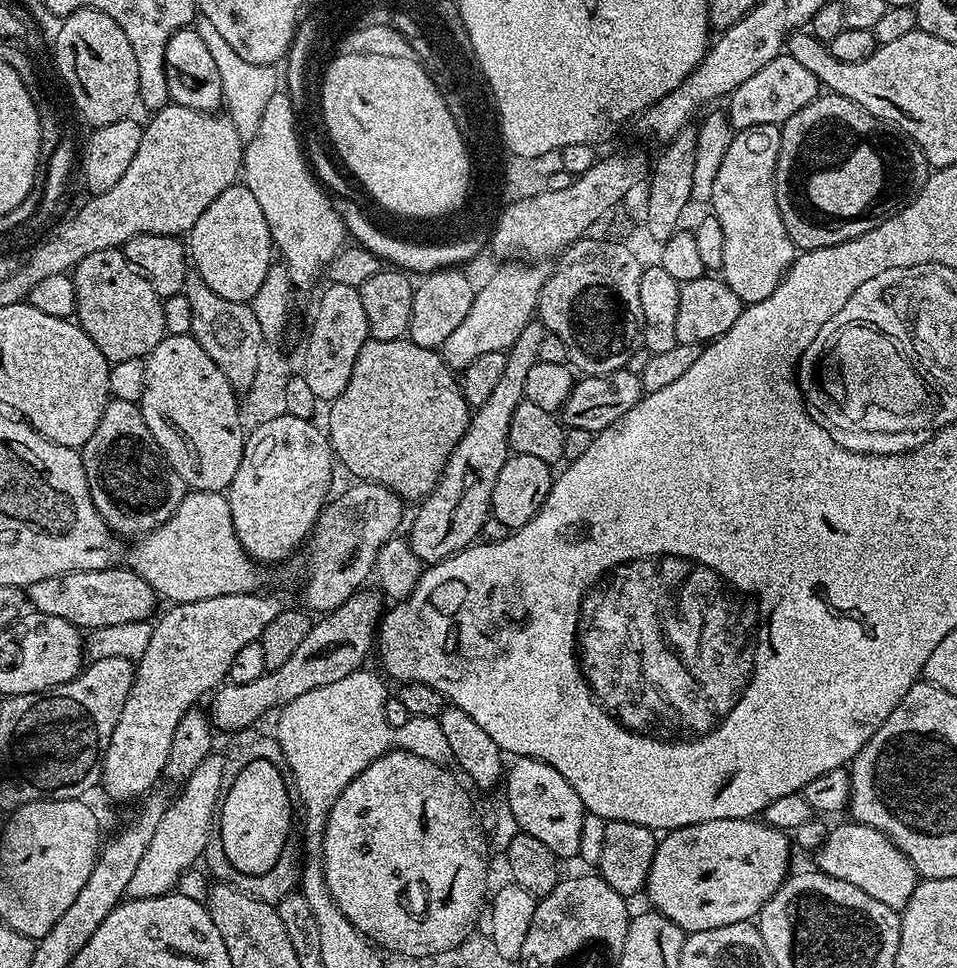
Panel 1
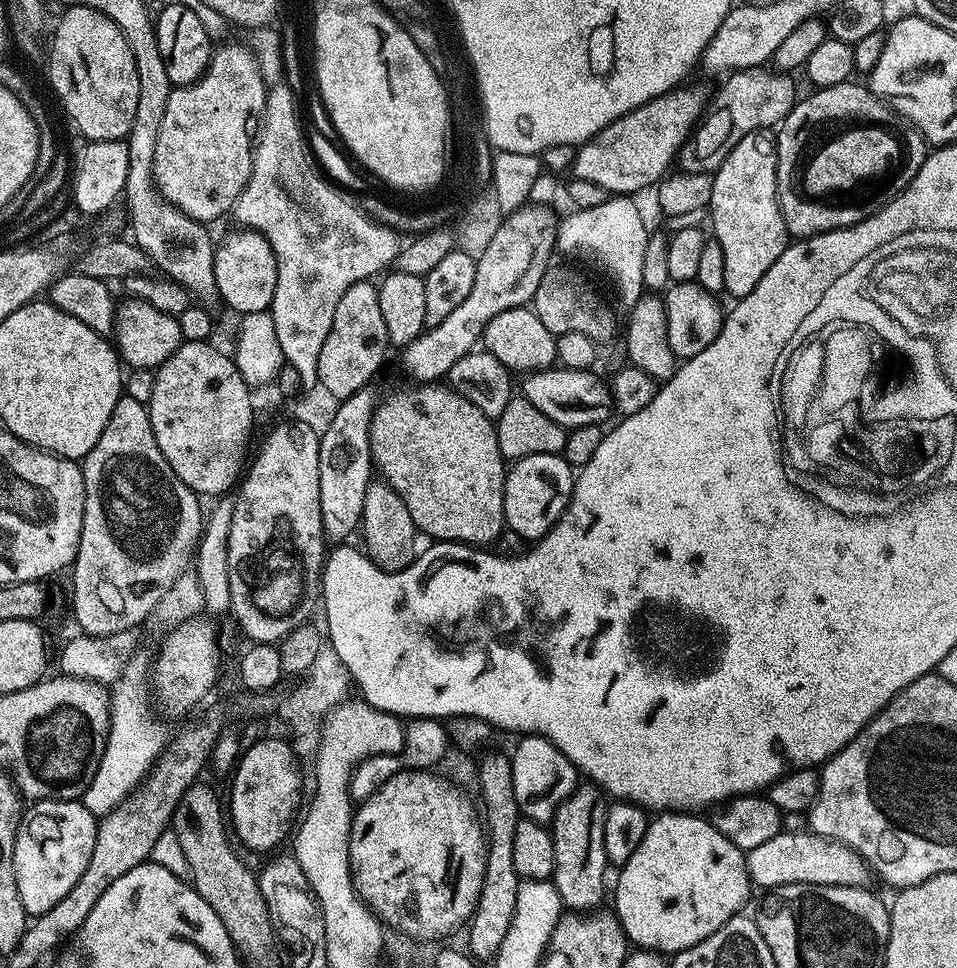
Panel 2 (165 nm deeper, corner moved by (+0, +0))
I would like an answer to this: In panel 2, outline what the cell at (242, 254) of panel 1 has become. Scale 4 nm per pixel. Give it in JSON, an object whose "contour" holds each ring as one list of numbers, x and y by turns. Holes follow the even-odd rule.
{"contour":[[236,231,240,232,232,232,224,241,216,244,214,278,218,278,221,301,225,305,228,303,236,314,269,311,278,282,274,250,261,232]]}

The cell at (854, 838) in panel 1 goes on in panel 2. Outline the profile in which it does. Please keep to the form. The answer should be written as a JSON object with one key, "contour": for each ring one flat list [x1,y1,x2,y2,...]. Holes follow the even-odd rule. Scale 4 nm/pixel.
{"contour":[[809,830,802,834,781,831,770,842,762,842,747,853,748,874,757,889,771,890,783,884,821,884,822,886,854,886,863,888,869,882,870,867,850,846]]}

